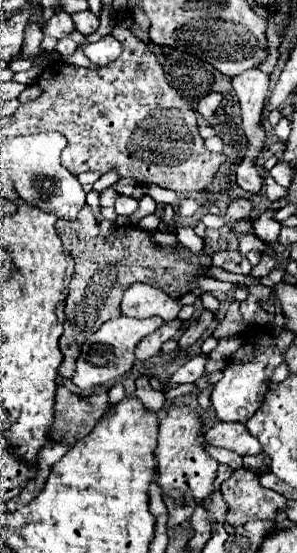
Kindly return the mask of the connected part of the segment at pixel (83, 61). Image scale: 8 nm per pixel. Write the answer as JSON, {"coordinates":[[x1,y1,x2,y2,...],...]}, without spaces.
{"coordinates":[[78,47,74,53,67,56,67,63,80,67,86,67,88,69,97,69,99,67,87,59,84,55,82,47]]}

